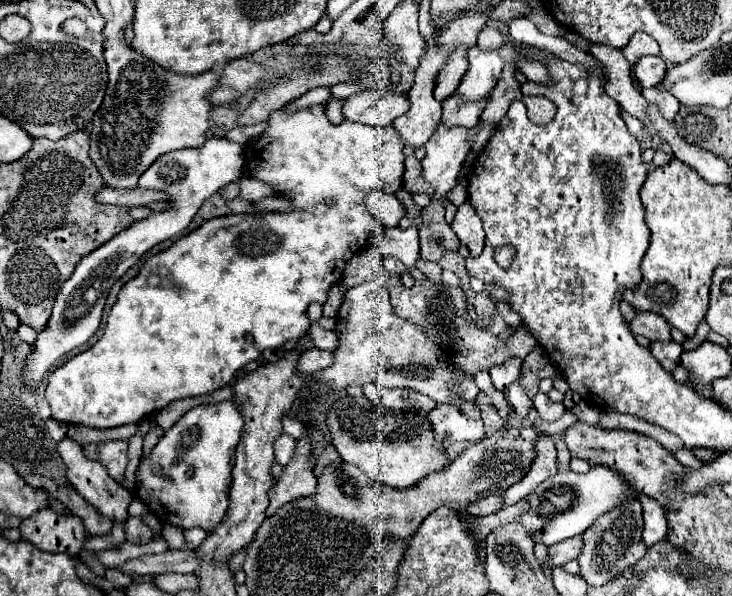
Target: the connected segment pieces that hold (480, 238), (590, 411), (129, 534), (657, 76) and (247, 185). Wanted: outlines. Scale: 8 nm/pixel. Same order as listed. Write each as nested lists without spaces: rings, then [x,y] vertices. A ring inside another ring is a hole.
[[[466,200],[462,206],[458,206],[456,218],[452,222],[452,230],[460,238],[462,244],[470,248],[470,256],[476,258],[482,254],[484,248],[484,230],[482,230],[482,220],[474,212],[472,204]]]
[[[584,400],[580,402],[580,406],[572,408],[572,412],[578,416],[578,420],[580,420],[580,422],[588,422],[588,424],[592,424],[592,426],[596,426],[596,424],[598,424],[598,408],[588,406]]]
[[[128,518],[126,520],[126,540],[134,544],[144,544],[154,538],[154,530],[144,524],[142,518]]]
[[[642,56],[634,66],[634,76],[642,88],[652,88],[664,78],[666,64],[660,56]]]
[[[242,176],[238,180],[238,184],[240,184],[240,196],[244,200],[250,200],[250,202],[256,202],[260,198],[272,196],[276,192],[274,186],[264,184],[264,182],[258,182],[258,178],[252,178],[252,176]]]

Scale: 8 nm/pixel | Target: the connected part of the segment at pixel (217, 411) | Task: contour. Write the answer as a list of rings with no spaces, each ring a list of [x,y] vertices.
[[[232,400],[200,404],[188,410],[160,438],[150,456],[140,462],[136,470],[136,496],[168,524],[184,530],[202,528],[212,532],[228,512],[234,448],[242,436],[242,418],[240,408]]]

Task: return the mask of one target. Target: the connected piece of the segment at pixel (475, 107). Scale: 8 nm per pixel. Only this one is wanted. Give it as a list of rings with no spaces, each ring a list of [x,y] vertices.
[[[452,94],[448,100],[442,102],[442,124],[448,128],[452,126],[474,128],[480,120],[484,106],[486,106],[486,100],[468,104],[458,94]]]

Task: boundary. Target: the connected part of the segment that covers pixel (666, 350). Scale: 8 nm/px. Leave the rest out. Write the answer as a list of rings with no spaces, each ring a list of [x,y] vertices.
[[[674,340],[670,342],[652,342],[650,344],[650,352],[654,354],[654,358],[664,366],[664,370],[672,372],[678,364],[680,364],[680,354],[684,352],[680,344],[676,344]]]

